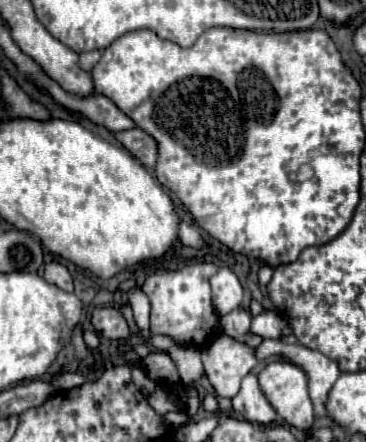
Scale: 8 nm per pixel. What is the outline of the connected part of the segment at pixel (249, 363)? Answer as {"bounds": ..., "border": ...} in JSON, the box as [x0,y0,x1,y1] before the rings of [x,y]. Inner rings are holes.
{"bounds":[202,335,258,397],"border":[[[220,335],[202,349],[202,363],[216,395],[234,397],[242,377],[258,365],[258,357],[254,347],[228,335]]]}

